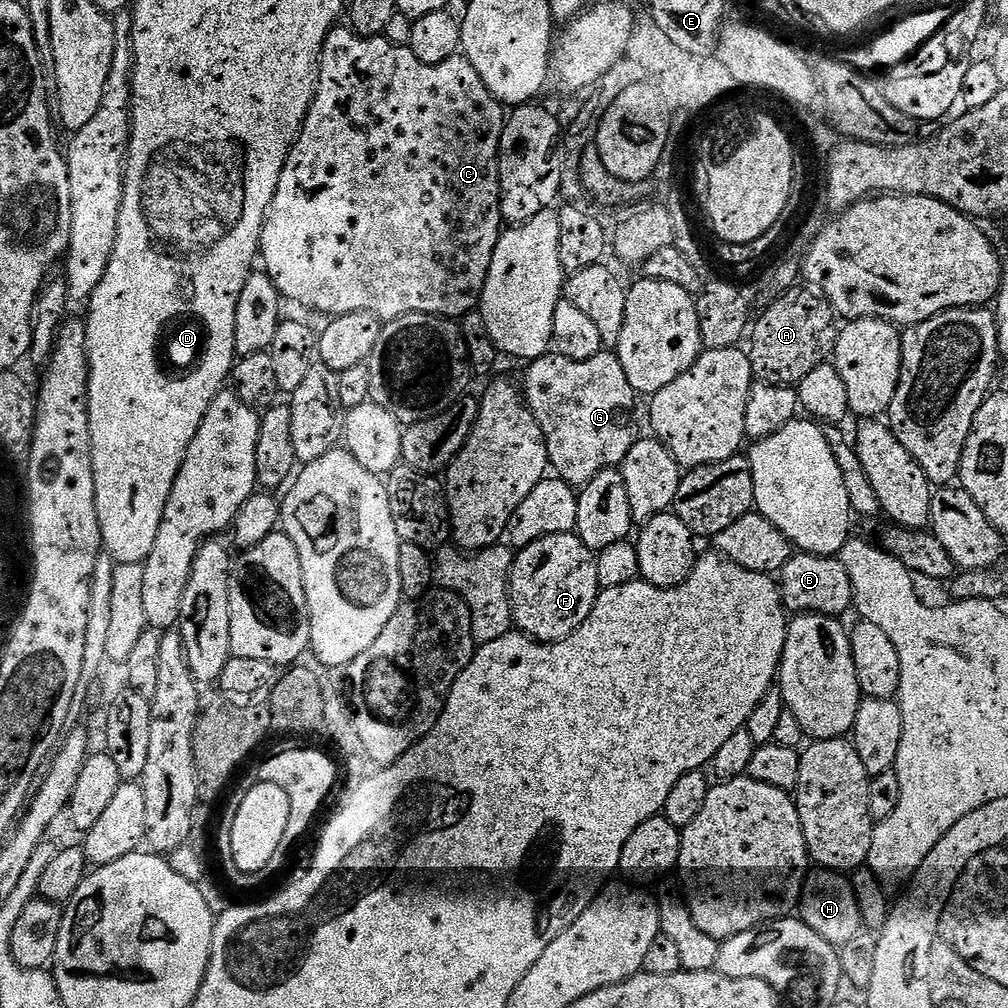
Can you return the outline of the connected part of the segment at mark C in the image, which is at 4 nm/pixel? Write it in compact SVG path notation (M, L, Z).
M337 26L328 33L324 49L320 55L320 83L316 86L316 98L312 102L312 109L308 111L308 117L304 119L299 137L288 157L288 165L284 167L282 178L278 182L278 190L272 199L272 206L268 210L268 223L264 226L264 233L260 239L260 256L262 264L264 260L263 271L274 282L274 286L280 292L285 301L293 300L296 304L301 304L304 308L313 308L316 312L325 312L328 318L337 318L340 316L354 315L356 313L368 313L376 316L381 322L388 320L400 320L403 316L420 318L456 318L452 316L467 317L475 313L481 307L482 297L485 288L488 286L488 271L492 269L492 261L496 259L496 250L500 246L502 235L502 217L501 217L501 195L502 195L502 145L504 129L506 125L506 108L496 100L494 94L487 89L482 78L479 77L477 70L471 65L471 62L463 54L457 54L452 59L441 64L427 65L422 62L412 52L411 47L404 46L399 48L396 44L391 44L388 38L368 39L360 36L353 30L346 29L343 26Z

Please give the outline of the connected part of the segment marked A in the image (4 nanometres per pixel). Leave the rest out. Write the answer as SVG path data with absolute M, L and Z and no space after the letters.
M786 291L773 299L772 305L764 312L764 321L758 326L756 324L750 332L750 342L752 340L753 344L750 355L755 375L776 386L783 385L787 376L802 378L810 374L812 369L825 363L836 351L838 316L832 305L815 291L798 291Z

